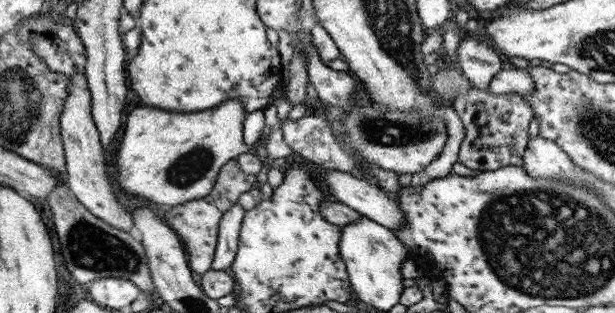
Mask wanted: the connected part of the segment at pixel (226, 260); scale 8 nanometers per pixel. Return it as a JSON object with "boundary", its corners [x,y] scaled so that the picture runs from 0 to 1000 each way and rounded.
{"boundary":[[[385,649],[377,652],[353,712],[353,767],[343,853],[348,863],[371,866],[385,799],[385,764],[392,700],[398,671]]]}

